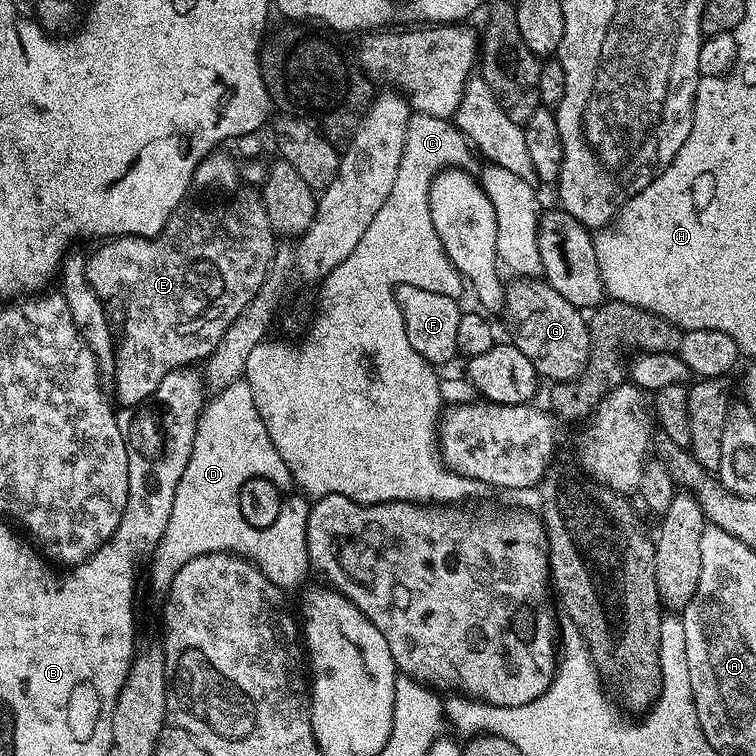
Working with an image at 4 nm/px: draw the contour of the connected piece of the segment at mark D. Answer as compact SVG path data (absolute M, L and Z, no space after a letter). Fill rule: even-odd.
M241 378L236 380L230 386L219 389L215 393L216 396L207 401L204 405L203 412L200 413L198 422L196 423L196 433L194 434L194 450L190 450L190 462L186 462L186 470L182 470L182 482L178 482L178 490L174 490L174 510L170 510L170 523L166 525L166 534L162 534L160 545L156 547L155 552L150 557L152 563L152 576L161 586L171 584L174 574L178 574L178 570L186 562L190 562L190 558L198 558L202 554L214 554L215 552L232 552L236 556L245 556L250 563L256 564L262 570L262 574L266 574L266 578L270 578L270 582L274 582L274 586L278 586L282 590L288 588L296 588L304 580L304 575L309 575L310 565L308 562L308 551L306 550L306 522L308 521L309 501L304 500L288 500L285 499L280 506L278 518L274 518L274 522L270 522L270 526L265 528L255 528L250 526L250 522L246 522L246 518L242 518L242 510L238 510L238 494L242 490L242 486L246 482L250 482L250 478L266 478L270 482L274 482L276 487L281 490L287 490L293 487L294 481L290 474L290 466L286 466L286 462L282 462L282 454L278 454L278 450L274 450L274 442L270 442L270 434L266 430L266 422L262 422L262 414L258 414L258 406L254 406L254 394L250 394L250 386L247 379Z

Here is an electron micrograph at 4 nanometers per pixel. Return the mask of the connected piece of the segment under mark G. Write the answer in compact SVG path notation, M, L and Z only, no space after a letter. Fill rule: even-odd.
M543 278L513 280L513 284L507 285L502 309L502 316L508 319L508 328L512 331L511 343L534 362L534 370L545 381L576 379L586 366L592 349L592 334L585 313L566 302L566 298Z

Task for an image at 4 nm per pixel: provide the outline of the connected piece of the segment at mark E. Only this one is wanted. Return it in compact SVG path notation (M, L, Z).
M239 192L235 193L237 196L233 200L228 200L221 208L212 208L209 212L200 204L194 205L193 208L181 207L168 219L164 229L156 236L118 236L101 243L104 245L96 253L88 256L86 278L92 289L102 298L117 296L124 303L124 329L121 332L119 329L118 332L116 375L114 377L117 400L115 403L120 408L138 408L141 404L151 401L154 390L158 390L158 382L162 382L166 374L170 374L176 368L186 368L207 360L218 346L222 334L226 334L226 330L234 322L234 318L238 318L238 314L242 314L242 310L246 310L246 306L251 304L252 299L258 294L258 286L262 286L262 278L266 278L266 270L270 266L272 255L276 252L278 237L270 226L270 218L266 214L263 199L257 193L255 196L252 192Z

